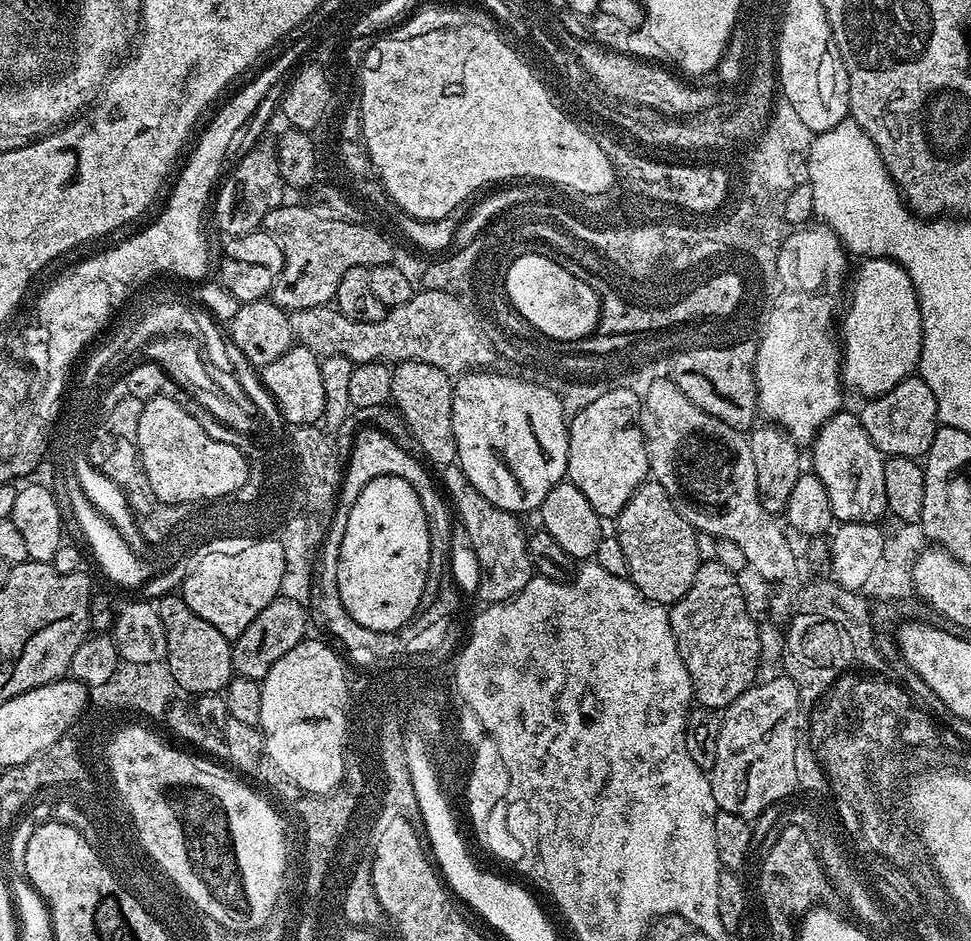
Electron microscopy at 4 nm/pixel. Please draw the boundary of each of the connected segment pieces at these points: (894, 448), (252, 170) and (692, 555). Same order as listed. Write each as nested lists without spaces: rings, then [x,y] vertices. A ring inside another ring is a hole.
[[[913,374],[908,379],[898,382],[894,390],[890,390],[881,396],[871,397],[864,409],[859,409],[858,415],[866,434],[870,434],[870,442],[885,457],[911,456],[924,458],[934,441],[938,427],[936,419],[936,399],[934,390],[926,386],[919,375]]]
[[[266,140],[258,142],[239,157],[232,174],[228,178],[226,176],[217,189],[212,211],[217,226],[227,237],[244,236],[257,231],[263,225],[266,214],[279,208],[285,201],[286,185],[279,174],[276,149],[273,143],[268,144]]]
[[[649,479],[636,489],[630,502],[620,511],[619,516],[615,517],[614,535],[616,541],[622,546],[622,551],[626,553],[626,566],[628,567],[627,579],[646,598],[653,600],[655,604],[671,606],[690,590],[694,582],[694,574],[702,563],[696,545],[696,529],[688,523],[688,519],[676,508],[676,503],[666,494],[666,490],[658,481]]]

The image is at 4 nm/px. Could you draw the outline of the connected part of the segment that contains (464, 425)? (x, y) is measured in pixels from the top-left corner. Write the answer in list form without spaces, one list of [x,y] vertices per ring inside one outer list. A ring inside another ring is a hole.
[[[477,370],[465,372],[452,385],[452,417],[454,418],[454,438],[456,439],[456,458],[458,467],[464,471],[466,478],[482,494],[482,498],[489,500],[494,506],[513,514],[525,514],[524,512],[535,513],[541,502],[550,494],[554,485],[565,479],[568,471],[568,425],[569,421],[564,420],[564,404],[559,400],[557,393],[540,385],[531,384],[530,381],[518,377],[496,372],[497,370]]]

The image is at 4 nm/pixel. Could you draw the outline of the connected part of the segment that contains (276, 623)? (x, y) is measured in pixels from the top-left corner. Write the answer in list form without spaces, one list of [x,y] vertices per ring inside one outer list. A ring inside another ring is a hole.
[[[277,596],[270,606],[266,606],[266,610],[262,610],[262,614],[258,614],[258,618],[254,618],[254,622],[250,622],[250,626],[246,626],[246,630],[242,630],[242,634],[238,634],[236,640],[231,641],[233,673],[262,682],[266,674],[270,674],[270,666],[274,666],[282,654],[290,654],[290,650],[294,650],[294,646],[301,644],[309,635],[308,618],[310,612],[303,603]]]

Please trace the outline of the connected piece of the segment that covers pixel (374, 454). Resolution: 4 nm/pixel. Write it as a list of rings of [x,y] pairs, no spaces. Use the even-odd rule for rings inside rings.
[[[364,428],[353,438],[352,457],[347,457],[346,467],[343,470],[343,480],[340,482],[335,508],[332,512],[332,519],[326,525],[326,531],[323,533],[323,537],[328,540],[326,564],[328,564],[330,554],[334,552],[334,548],[342,548],[342,534],[346,534],[346,518],[350,514],[358,494],[362,494],[365,486],[379,476],[401,476],[406,482],[410,482],[410,486],[414,486],[414,490],[422,502],[422,510],[426,510],[426,517],[432,516],[432,528],[436,528],[436,536],[440,536],[440,528],[444,528],[444,509],[450,504],[442,495],[437,481],[436,484],[432,481],[431,474],[427,472],[429,469],[419,459],[417,460],[398,441],[391,440],[386,433],[379,432],[376,428]]]

